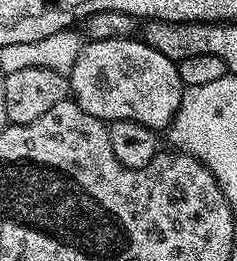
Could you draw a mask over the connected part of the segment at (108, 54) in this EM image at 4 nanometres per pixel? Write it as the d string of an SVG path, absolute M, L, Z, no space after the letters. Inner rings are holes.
M141 38L113 39L112 41L87 42L82 48L80 57L76 57L76 65L69 76L72 98L84 109L84 113L92 113L92 117L115 123L116 121L136 121L145 127L151 127L155 133L169 128L180 109L182 92L177 63L172 62L164 53L156 53Z

